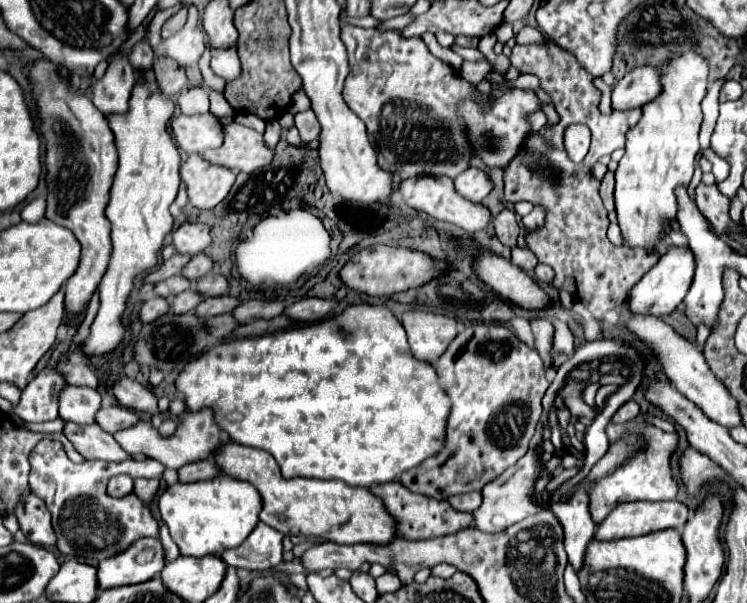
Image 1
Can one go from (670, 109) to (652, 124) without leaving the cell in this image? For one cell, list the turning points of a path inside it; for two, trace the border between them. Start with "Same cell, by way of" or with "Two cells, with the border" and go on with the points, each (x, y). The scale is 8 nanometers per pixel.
Same cell, by way of (663, 121)

